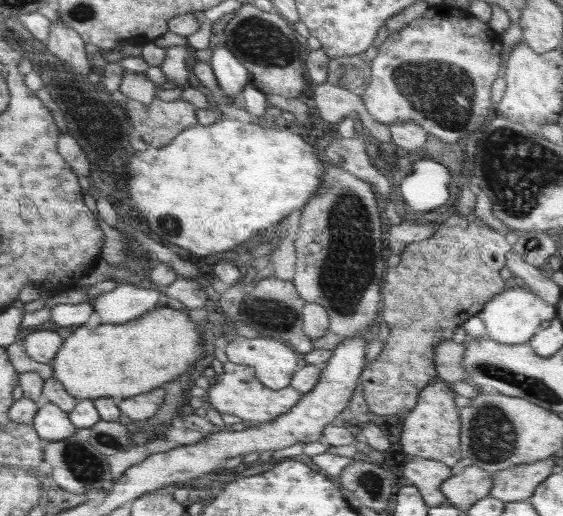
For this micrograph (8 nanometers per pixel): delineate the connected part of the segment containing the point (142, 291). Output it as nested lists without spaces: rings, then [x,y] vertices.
[[[121,284],[112,291],[92,293],[91,303],[103,324],[120,324],[154,310],[161,292],[136,284]]]

